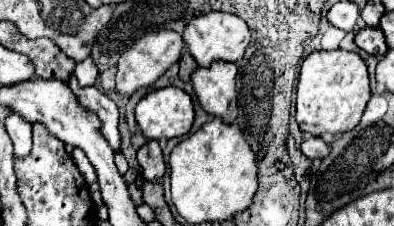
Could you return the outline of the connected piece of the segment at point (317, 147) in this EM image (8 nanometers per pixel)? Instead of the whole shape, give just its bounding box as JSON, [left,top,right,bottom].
[301,136,331,158]

